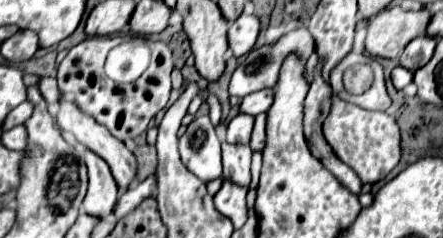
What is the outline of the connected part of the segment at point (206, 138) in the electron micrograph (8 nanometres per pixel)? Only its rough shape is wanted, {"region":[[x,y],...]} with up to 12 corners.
{"region":[[209,117],[179,139],[183,165],[203,183],[221,177],[221,143]]}

